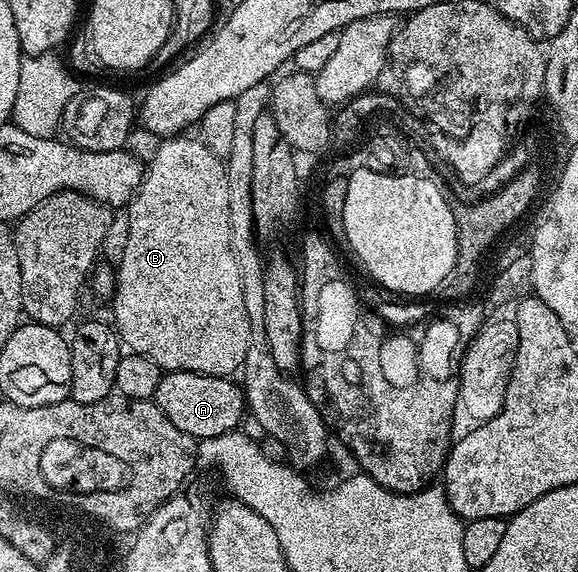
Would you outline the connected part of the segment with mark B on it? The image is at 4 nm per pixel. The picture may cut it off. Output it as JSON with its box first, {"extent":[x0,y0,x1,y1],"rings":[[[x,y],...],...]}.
{"extent":[112,135,254,377],"rings":[[[177,135],[159,142],[156,154],[146,165],[144,182],[140,190],[133,195],[128,212],[128,234],[124,237],[124,254],[120,257],[120,266],[114,269],[115,288],[112,301],[112,313],[116,316],[114,328],[123,344],[131,352],[146,355],[146,359],[154,359],[162,371],[186,371],[200,373],[211,377],[232,377],[244,368],[244,360],[254,343],[252,329],[254,322],[246,315],[246,299],[242,287],[242,275],[238,273],[238,259],[234,255],[230,243],[230,187],[226,183],[226,165],[221,158],[215,157],[203,141],[195,136]]]}

